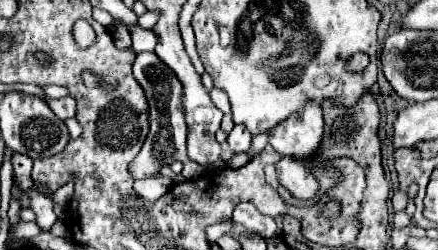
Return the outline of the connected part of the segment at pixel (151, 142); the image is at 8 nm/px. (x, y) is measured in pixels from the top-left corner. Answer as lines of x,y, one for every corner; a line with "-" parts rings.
143,52
137,54
135,62
133,62
133,76
135,80
141,84
147,104
149,104
149,134
145,138
145,144
139,152
139,156
133,160
133,164
129,166
133,178
149,178
149,176
157,176
159,168
163,164
171,164
175,160
182,162
183,166
201,166
187,156
187,138
188,127
185,122
185,114
181,110
181,82
177,82
177,76
173,74
173,70
169,70
169,66
165,66
155,52

